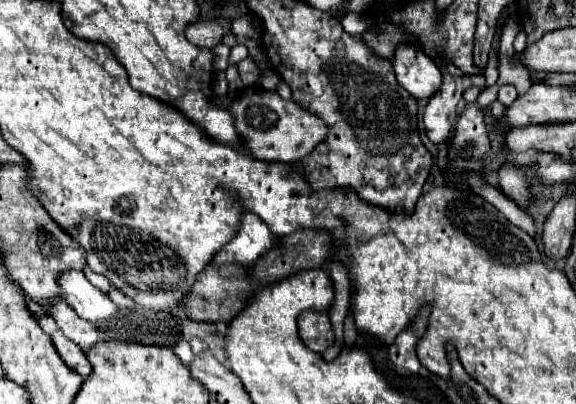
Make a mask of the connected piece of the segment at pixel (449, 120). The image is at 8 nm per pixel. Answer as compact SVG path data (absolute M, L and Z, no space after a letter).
M442 66L442 88L438 94L434 94L428 100L428 106L424 110L424 128L426 136L432 144L446 144L450 138L450 130L454 128L456 120L456 104L462 98L462 92L470 86L486 88L484 74L472 76L464 74L456 66Z

